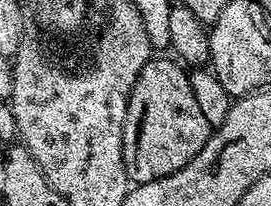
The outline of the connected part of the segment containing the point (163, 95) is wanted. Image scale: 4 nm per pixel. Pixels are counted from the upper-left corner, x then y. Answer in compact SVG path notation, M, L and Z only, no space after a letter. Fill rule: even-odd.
M150 58L147 66L143 66L129 95L127 118L123 122L123 162L134 185L146 184L185 168L187 162L191 162L191 158L195 158L195 154L203 150L211 135L211 126L199 111L199 105L195 103L195 94L191 94L189 72L176 59L157 59Z

